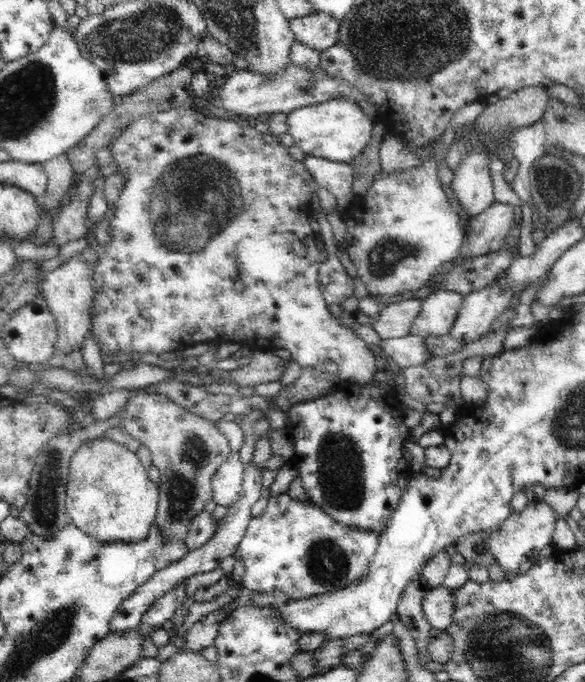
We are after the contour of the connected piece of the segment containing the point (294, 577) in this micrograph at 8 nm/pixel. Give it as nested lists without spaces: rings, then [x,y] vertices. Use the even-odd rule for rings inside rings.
[[[287,493],[271,494],[263,514],[249,520],[234,556],[244,563],[244,587],[258,593],[270,592],[276,588],[282,590],[287,598],[300,600],[338,590],[366,578],[378,543],[379,536],[376,531],[362,531],[338,522],[310,500],[298,501]]]

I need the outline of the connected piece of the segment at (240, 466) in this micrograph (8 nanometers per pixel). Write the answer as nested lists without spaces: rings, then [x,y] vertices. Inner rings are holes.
[[[232,451],[229,457],[218,467],[212,479],[212,500],[220,506],[230,506],[239,498],[243,484],[244,463],[239,452]]]

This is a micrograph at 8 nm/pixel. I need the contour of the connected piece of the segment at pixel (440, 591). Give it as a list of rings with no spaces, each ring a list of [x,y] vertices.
[[[442,586],[428,590],[423,594],[421,609],[432,628],[446,631],[455,611],[451,590]]]

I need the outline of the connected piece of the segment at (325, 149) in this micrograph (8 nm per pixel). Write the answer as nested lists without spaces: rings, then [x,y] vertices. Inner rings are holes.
[[[348,97],[346,100],[332,98],[287,114],[287,132],[294,138],[294,145],[305,155],[326,158],[332,162],[352,163],[368,144],[375,123],[375,118],[364,114],[359,103]]]

